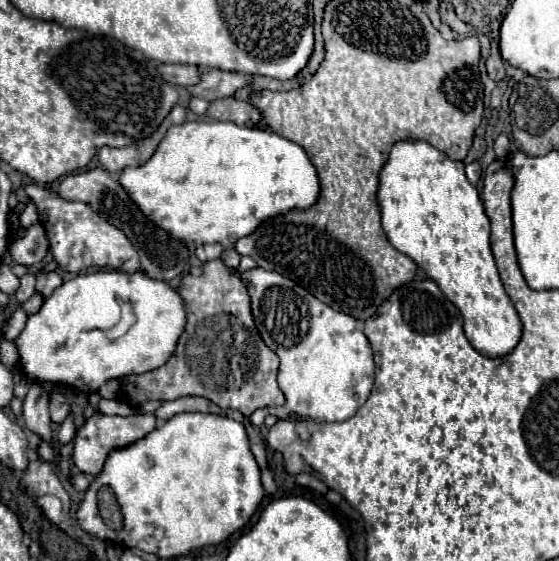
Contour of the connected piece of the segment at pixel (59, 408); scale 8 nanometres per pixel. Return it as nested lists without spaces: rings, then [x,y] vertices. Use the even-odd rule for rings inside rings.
[[[57,391],[51,393],[49,413],[51,413],[51,421],[53,423],[63,423],[63,419],[69,415],[69,403],[67,403],[63,393],[57,393]]]

